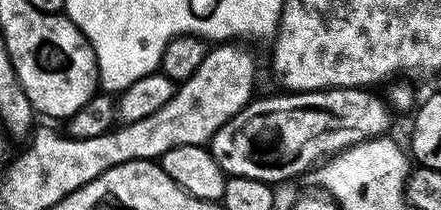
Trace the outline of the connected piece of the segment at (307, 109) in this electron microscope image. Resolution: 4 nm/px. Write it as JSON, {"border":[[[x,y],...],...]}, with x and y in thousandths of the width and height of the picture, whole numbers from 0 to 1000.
{"border":[[[760,410],[755,429],[678,429],[673,438],[637,438],[639,448],[612,448],[605,467],[592,457],[578,462],[565,495],[553,510],[535,552],[526,552],[526,571],[517,571],[517,590],[501,600],[492,629],[476,657],[472,705],[481,724],[481,743],[490,762],[490,781],[499,781],[499,800],[517,838],[571,838],[571,857],[599,857],[615,876],[633,876],[630,867],[649,867],[655,848],[667,848],[673,829],[710,814],[723,781],[751,757],[760,733],[776,714],[798,705],[819,676],[832,676],[846,657],[873,657],[887,633],[884,595],[898,557],[896,529],[889,519],[882,481],[873,462],[866,467],[839,419],[819,410]]]}

